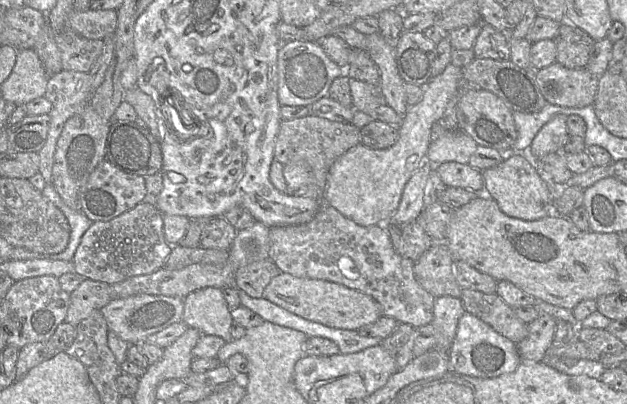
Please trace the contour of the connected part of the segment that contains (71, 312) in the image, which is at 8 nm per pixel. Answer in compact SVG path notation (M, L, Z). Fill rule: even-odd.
M85 279L70 293L70 303L64 322L75 328L94 311L106 306L110 298L110 285Z

